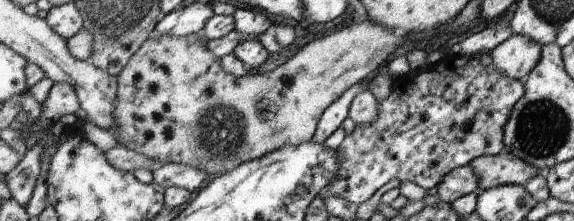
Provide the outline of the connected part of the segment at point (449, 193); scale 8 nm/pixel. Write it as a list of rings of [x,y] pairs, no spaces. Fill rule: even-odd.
[[[468,164],[453,168],[442,177],[436,187],[440,201],[453,203],[456,199],[475,191],[479,187],[479,179]]]

